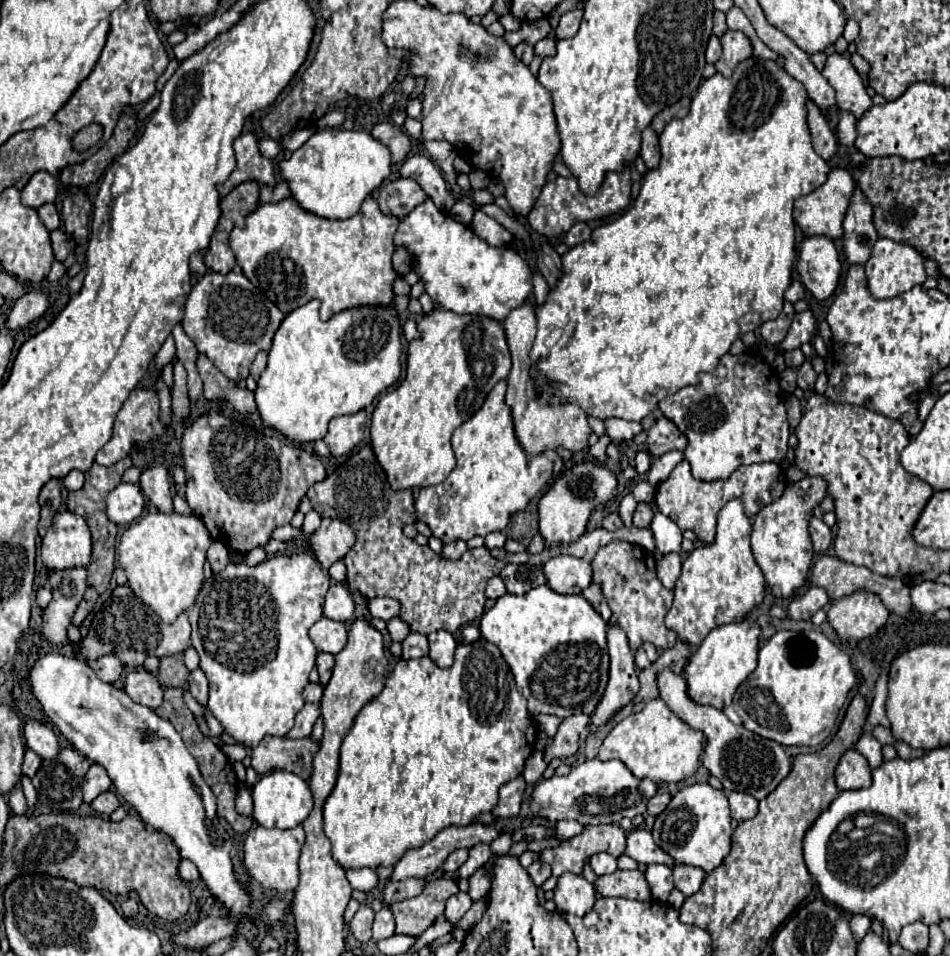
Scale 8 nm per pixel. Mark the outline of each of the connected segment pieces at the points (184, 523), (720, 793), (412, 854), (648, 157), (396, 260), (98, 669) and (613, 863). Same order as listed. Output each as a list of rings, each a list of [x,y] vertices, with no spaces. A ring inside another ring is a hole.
[[[157,511],[137,519],[125,529],[119,541],[119,565],[125,569],[133,593],[169,625],[195,605],[203,585],[205,551],[209,545],[211,537],[199,517]]]
[[[693,783],[683,787],[665,807],[663,813],[657,815],[653,827],[655,843],[667,851],[675,863],[687,863],[701,867],[705,873],[715,869],[715,865],[723,863],[731,849],[731,815],[729,803],[723,789],[715,789],[709,783]]]
[[[467,825],[467,827],[447,827],[429,839],[425,845],[417,849],[409,849],[399,863],[393,867],[391,881],[407,879],[407,877],[427,877],[435,873],[449,853],[461,847],[473,847],[479,841],[491,843],[499,831],[489,825]]]
[[[647,127],[643,131],[643,141],[641,141],[641,157],[647,165],[647,169],[655,169],[659,165],[661,153],[659,153],[659,135]]]
[[[399,247],[393,254],[392,263],[395,271],[400,276],[405,276],[411,270],[410,254],[404,247]]]
[[[105,655],[95,661],[95,673],[105,683],[117,683],[123,673],[123,665],[115,655]]]
[[[597,853],[597,855],[591,857],[591,869],[595,871],[595,875],[615,873],[615,869],[617,869],[617,859],[611,857],[609,853]]]

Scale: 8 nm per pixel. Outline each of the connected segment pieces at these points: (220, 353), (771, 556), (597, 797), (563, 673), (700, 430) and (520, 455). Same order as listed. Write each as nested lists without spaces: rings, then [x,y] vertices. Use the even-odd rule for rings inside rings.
[[[209,271],[189,293],[181,327],[187,333],[187,337],[197,345],[199,353],[205,353],[225,377],[233,381],[245,381],[249,375],[249,365],[253,363],[255,355],[259,351],[269,351],[273,335],[279,329],[283,319],[285,315],[277,309],[277,305],[271,303],[243,273],[231,271],[227,275],[221,275],[221,273]]]
[[[805,477],[799,483],[793,483],[785,489],[779,501],[763,507],[753,519],[751,547],[759,569],[765,575],[765,581],[771,593],[779,599],[793,597],[807,581],[807,573],[813,561],[813,545],[809,537],[809,517],[817,503],[827,497],[827,481],[823,477]]]
[[[583,761],[573,767],[569,775],[551,779],[541,779],[539,785],[533,787],[529,797],[521,803],[521,817],[533,819],[543,817],[549,823],[557,823],[561,819],[575,819],[585,825],[601,825],[601,823],[619,823],[623,817],[633,819],[647,811],[647,801],[657,793],[659,785],[653,781],[639,781],[621,761]]]
[[[539,585],[525,595],[505,593],[495,601],[495,605],[483,613],[479,623],[481,635],[495,643],[507,661],[519,693],[527,699],[527,707],[531,715],[549,713],[559,719],[569,717],[571,713],[587,713],[595,711],[599,697],[607,685],[609,677],[609,655],[607,655],[607,623],[599,617],[599,613],[585,601],[583,595],[559,595],[547,585]]]
[[[727,353],[713,373],[699,375],[697,385],[683,387],[659,403],[663,415],[689,439],[685,459],[695,479],[717,481],[729,477],[739,465],[785,459],[789,421],[779,391],[779,379],[765,361],[749,353]]]
[[[499,381],[487,395],[483,407],[453,433],[453,451],[457,457],[455,469],[439,485],[423,487],[415,499],[417,521],[429,525],[433,535],[443,543],[457,539],[469,541],[475,535],[485,537],[491,531],[503,531],[513,513],[523,511],[537,493],[549,483],[553,475],[553,461],[557,461],[555,451],[545,451],[543,455],[529,457],[515,439],[515,429],[511,421],[511,411],[505,405],[507,381]],[[445,493],[449,513],[443,519],[435,517],[439,495]]]

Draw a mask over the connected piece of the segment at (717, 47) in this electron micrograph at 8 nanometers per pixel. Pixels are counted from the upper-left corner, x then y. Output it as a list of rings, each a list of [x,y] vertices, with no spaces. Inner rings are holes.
[[[711,35],[709,43],[707,43],[705,57],[707,57],[707,63],[715,63],[715,61],[721,57],[721,41],[719,41],[719,37]]]

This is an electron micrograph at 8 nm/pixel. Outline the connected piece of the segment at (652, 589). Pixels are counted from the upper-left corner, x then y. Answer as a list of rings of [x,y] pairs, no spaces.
[[[611,541],[611,543],[607,543],[605,547],[601,547],[597,551],[591,565],[593,565],[593,581],[599,583],[599,587],[603,589],[603,595],[605,595],[611,611],[613,611],[609,623],[613,623],[613,625],[617,625],[617,627],[621,627],[625,631],[625,635],[629,639],[629,647],[633,651],[637,651],[647,641],[653,643],[657,649],[661,649],[661,647],[669,649],[669,647],[675,645],[677,633],[669,631],[665,627],[665,623],[663,623],[667,611],[671,609],[673,593],[669,589],[665,589],[661,585],[661,581],[657,579],[657,575],[655,575],[655,555],[651,551],[647,551],[647,549],[639,547],[639,545],[631,545],[627,541]]]

